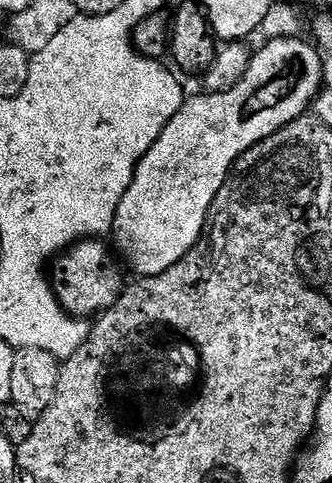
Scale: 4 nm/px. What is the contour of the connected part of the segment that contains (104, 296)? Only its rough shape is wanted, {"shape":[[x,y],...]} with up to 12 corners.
{"shape":[[79,239],[49,268],[70,315],[97,316],[123,293],[119,260]]}

